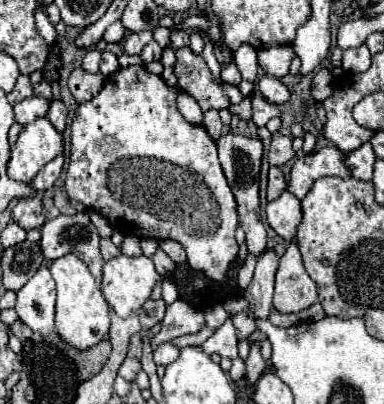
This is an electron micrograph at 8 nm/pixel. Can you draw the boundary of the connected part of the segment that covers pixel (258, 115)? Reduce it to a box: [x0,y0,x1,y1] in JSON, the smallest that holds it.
[252,93,280,127]

